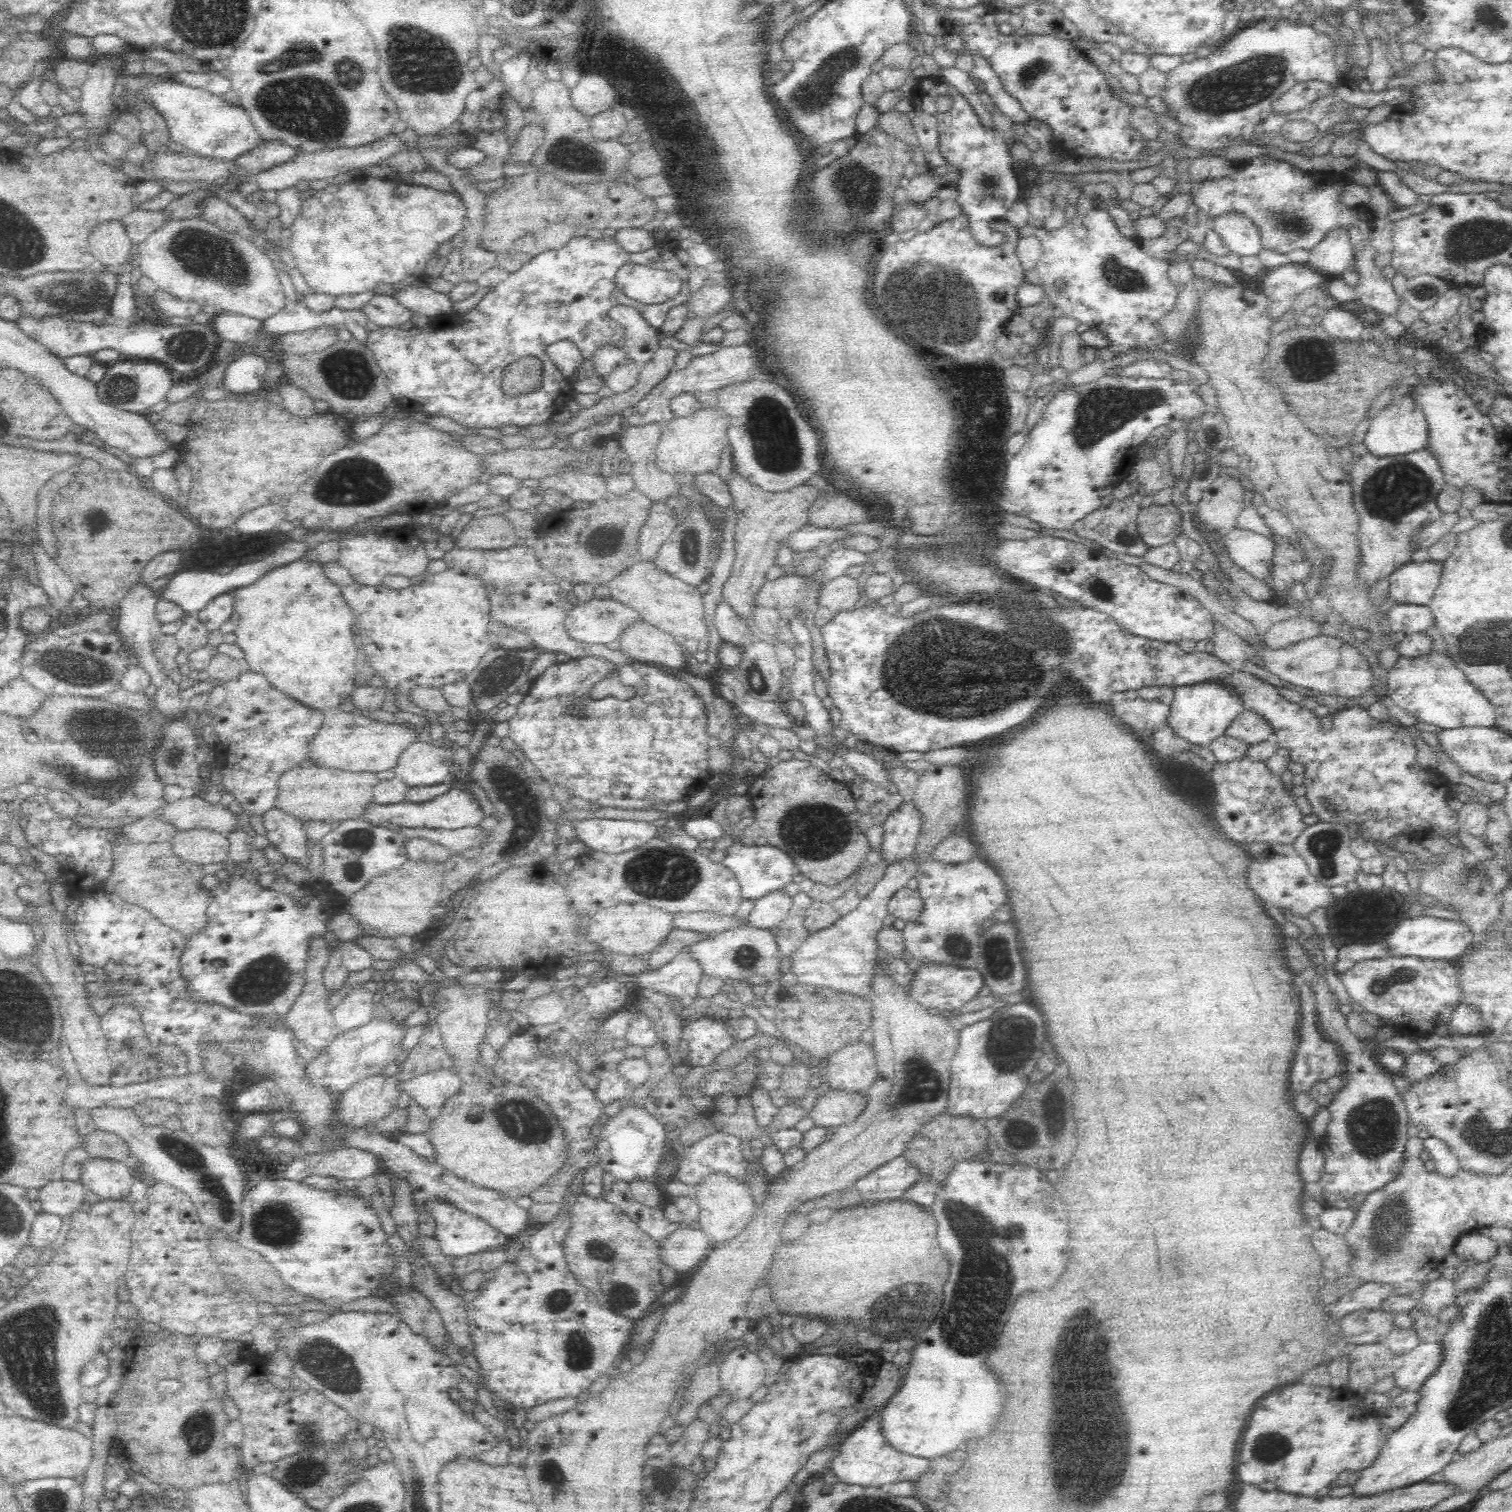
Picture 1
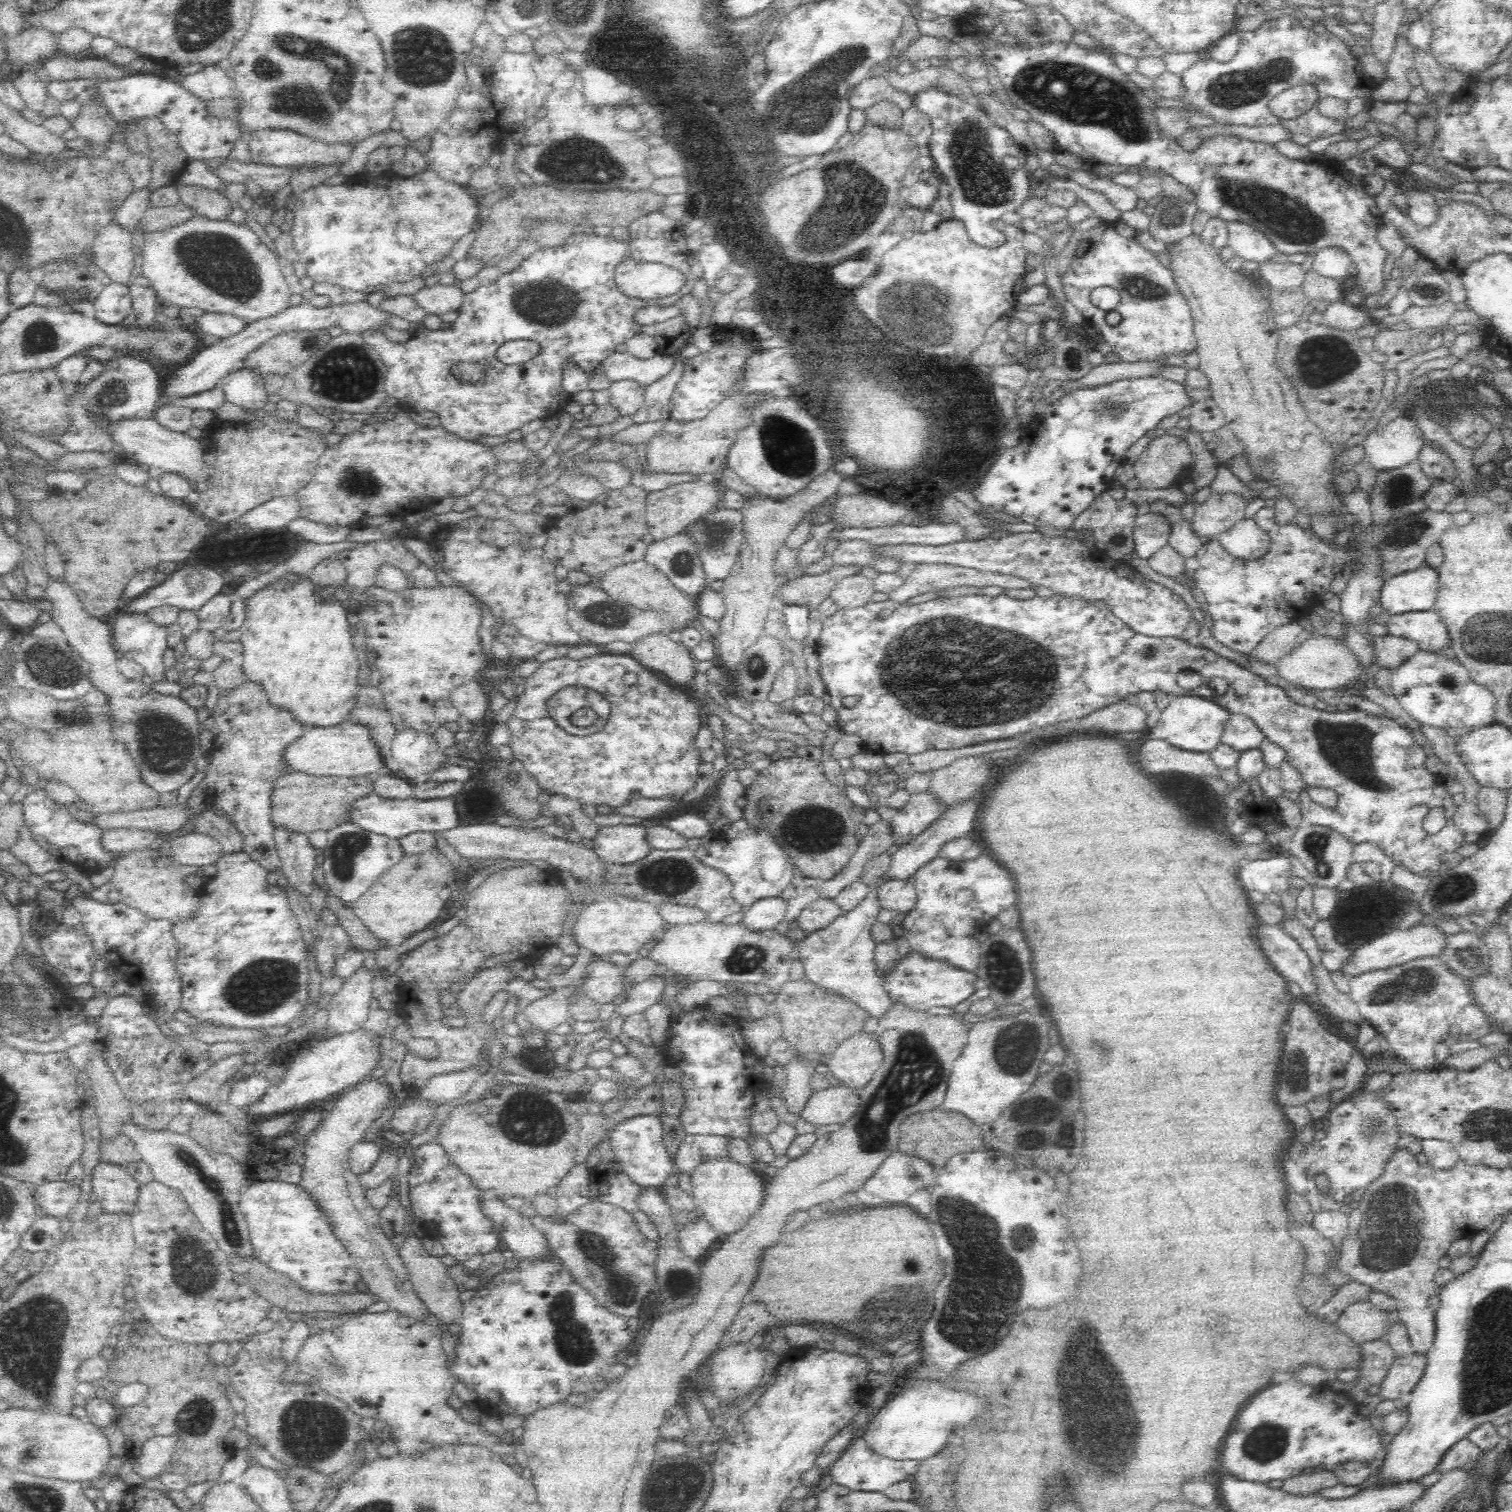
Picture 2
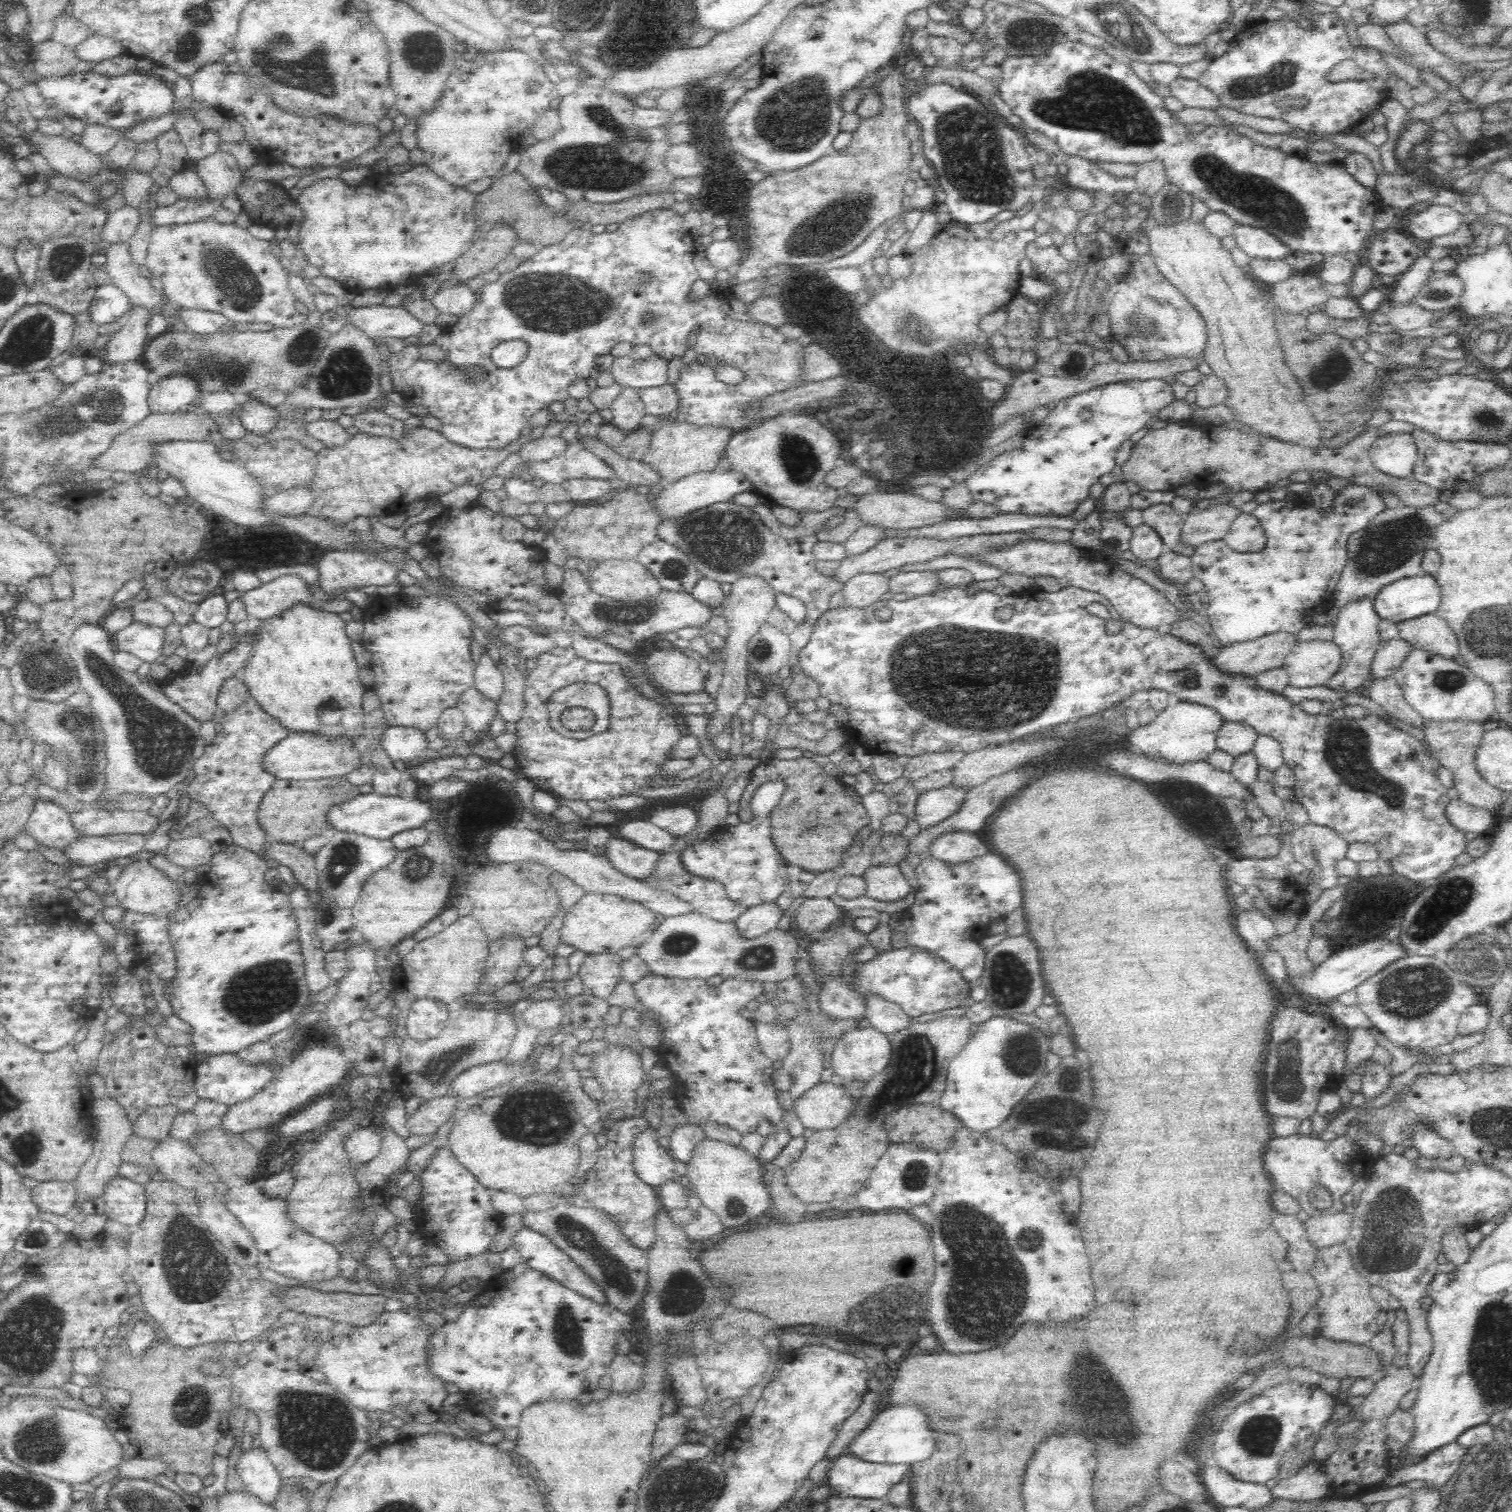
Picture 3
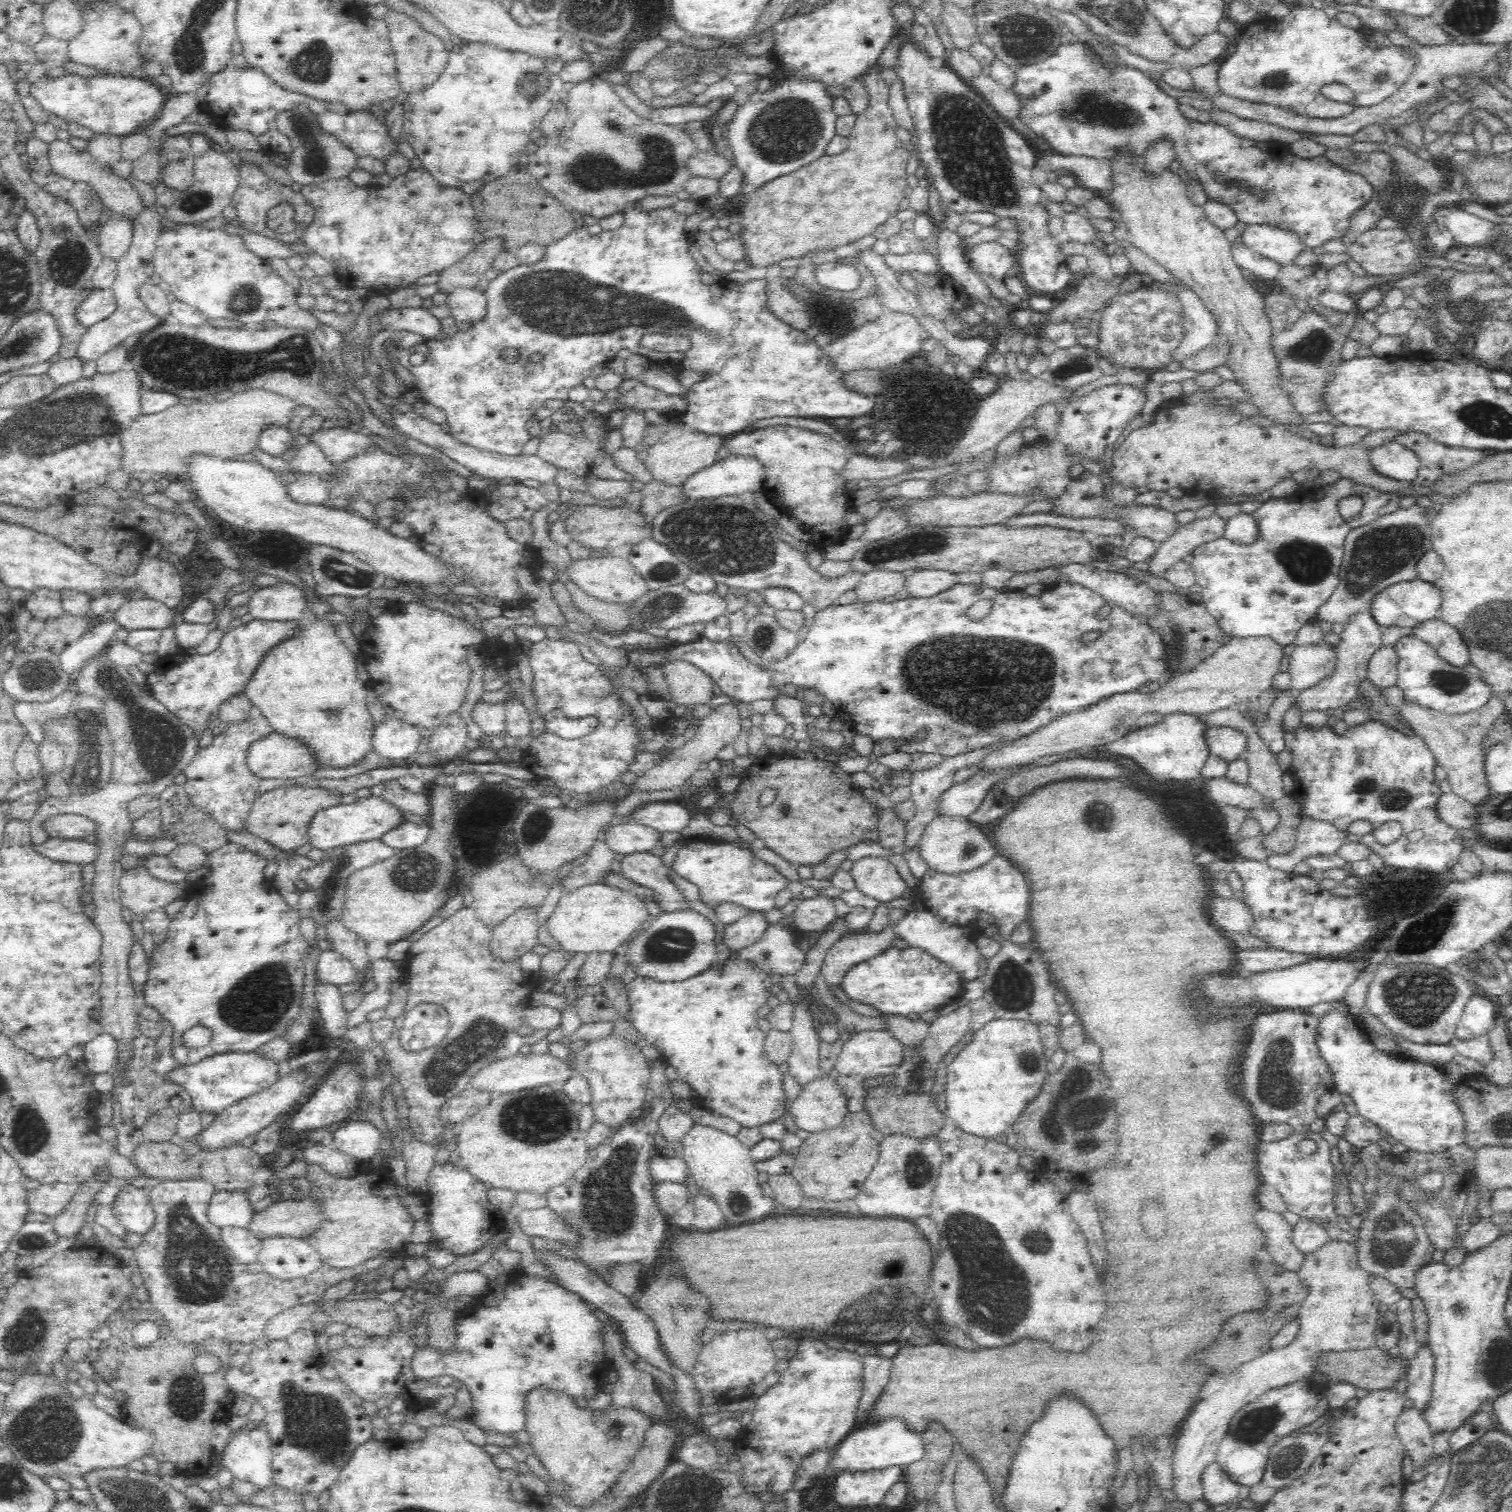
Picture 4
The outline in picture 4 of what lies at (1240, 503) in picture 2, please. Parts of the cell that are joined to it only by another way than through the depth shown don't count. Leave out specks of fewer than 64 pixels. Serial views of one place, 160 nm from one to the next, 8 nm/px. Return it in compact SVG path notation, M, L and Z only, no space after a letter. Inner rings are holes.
M1210 514L1206 518L1194 520L1177 528L1177 531L1159 544L1158 552L1149 560L1150 572L1158 578L1164 576L1166 568L1184 556L1194 554L1198 546L1224 537L1227 519Z

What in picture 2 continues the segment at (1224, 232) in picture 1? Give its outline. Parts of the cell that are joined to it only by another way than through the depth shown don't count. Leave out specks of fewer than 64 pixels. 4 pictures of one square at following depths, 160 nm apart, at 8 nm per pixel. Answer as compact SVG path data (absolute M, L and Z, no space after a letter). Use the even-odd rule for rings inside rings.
M1227 222L1227 245L1233 250L1236 262L1240 260L1265 264L1276 253L1274 245L1262 231L1256 230L1248 222Z

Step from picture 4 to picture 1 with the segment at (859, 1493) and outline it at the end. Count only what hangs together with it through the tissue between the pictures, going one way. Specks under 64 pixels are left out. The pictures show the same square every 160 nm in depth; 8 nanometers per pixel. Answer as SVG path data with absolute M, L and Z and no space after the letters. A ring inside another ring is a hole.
M876 1410L869 1413L866 1419L843 1436L842 1441L836 1447L834 1458L829 1462L829 1468L832 1468L832 1472L836 1474L836 1478L840 1482L864 1487L885 1488L896 1482L915 1483L920 1478L920 1474L924 1474L928 1470L928 1460L914 1458L910 1454L902 1454L887 1444L882 1432L881 1411Z

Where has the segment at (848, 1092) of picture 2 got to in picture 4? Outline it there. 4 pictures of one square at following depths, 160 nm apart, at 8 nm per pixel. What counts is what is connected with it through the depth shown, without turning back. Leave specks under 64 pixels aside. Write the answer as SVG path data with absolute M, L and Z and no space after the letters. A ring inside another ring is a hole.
M829 1074L803 1085L793 1100L790 1114L800 1130L820 1132L841 1124L849 1113L846 1095Z

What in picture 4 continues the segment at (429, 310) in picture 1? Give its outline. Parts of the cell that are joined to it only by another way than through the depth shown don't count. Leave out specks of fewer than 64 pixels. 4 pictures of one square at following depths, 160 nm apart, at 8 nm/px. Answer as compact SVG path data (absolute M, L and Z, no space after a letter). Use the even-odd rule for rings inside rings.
M461 287L448 293L445 305L454 321L474 323L479 322L486 314L487 301L483 292L474 287Z

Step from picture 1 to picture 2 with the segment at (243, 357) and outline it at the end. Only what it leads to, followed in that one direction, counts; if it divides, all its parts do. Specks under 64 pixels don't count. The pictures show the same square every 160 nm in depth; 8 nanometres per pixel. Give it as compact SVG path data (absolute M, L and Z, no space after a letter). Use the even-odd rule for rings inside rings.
M238 367L232 370L222 384L225 401L236 404L253 414L260 408L263 413L267 402L267 390L263 383L263 375L251 368Z

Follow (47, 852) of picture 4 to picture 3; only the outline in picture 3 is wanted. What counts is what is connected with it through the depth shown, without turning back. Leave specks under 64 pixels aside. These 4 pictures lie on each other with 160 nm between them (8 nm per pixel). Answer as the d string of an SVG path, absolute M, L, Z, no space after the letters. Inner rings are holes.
M106 834L82 837L73 842L65 854L70 860L93 866L114 858L138 857L146 854L144 844L148 836L141 834Z

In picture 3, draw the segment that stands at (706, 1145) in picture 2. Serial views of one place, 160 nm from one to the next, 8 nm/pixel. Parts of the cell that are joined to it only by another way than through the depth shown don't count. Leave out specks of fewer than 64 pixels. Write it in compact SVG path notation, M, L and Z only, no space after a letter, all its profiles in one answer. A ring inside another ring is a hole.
M688 1123L679 1125L671 1134L671 1141L668 1147L670 1156L674 1160L684 1162L687 1165L694 1149L704 1139L708 1139L708 1136L704 1133L702 1127L688 1125Z

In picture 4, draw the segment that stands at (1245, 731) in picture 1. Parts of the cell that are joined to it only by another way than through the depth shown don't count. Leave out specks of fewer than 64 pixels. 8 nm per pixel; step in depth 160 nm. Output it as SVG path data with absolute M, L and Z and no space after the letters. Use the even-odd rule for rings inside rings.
M1229 726L1210 727L1206 731L1210 755L1218 756L1230 763L1242 758L1247 752L1248 740L1244 732Z

